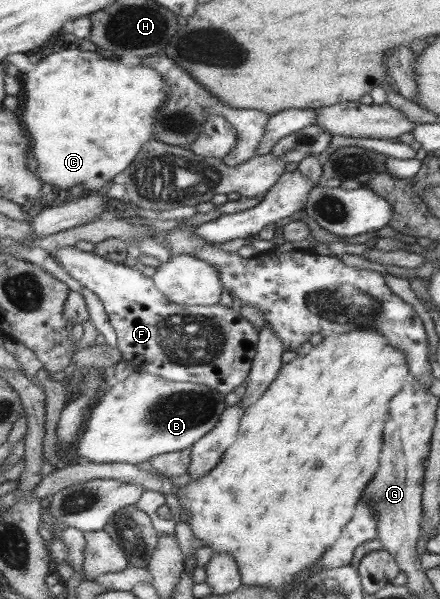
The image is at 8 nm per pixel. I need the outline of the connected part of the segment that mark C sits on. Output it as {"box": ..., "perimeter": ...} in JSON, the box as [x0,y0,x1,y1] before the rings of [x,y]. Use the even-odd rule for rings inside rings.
{"box":[19,49,170,192],"perimeter":[[[65,49],[40,60],[35,70],[26,75],[21,93],[23,108],[19,113],[30,135],[30,155],[37,162],[39,179],[53,185],[54,190],[85,185],[91,192],[106,187],[134,162],[138,152],[153,138],[154,115],[165,103],[166,91],[170,91],[166,80],[154,68],[125,58],[111,60],[93,49]]]}

